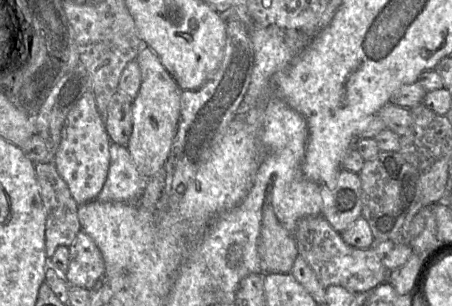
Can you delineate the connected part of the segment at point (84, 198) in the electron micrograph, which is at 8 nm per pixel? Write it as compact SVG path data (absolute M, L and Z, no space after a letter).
M92 90L84 93L68 114L54 165L78 205L95 200L105 183L110 165L111 140L99 114Z

